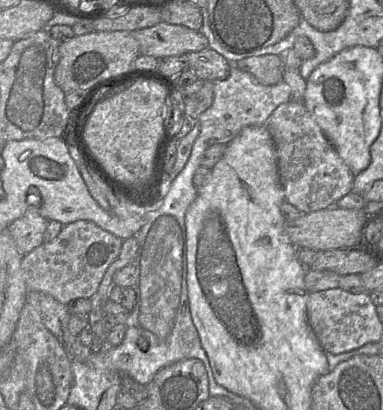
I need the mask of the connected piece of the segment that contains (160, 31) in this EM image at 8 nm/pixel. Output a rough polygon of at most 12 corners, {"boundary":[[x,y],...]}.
{"boundary":[[163,21],[131,33],[160,60],[209,48],[200,31]]}

